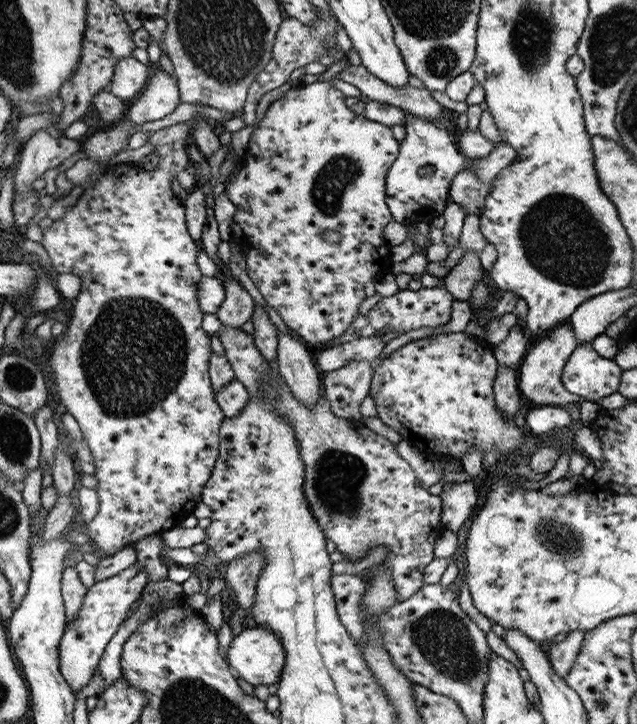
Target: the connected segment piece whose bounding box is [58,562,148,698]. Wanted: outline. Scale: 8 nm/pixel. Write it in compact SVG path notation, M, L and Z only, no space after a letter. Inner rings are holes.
M134 562L114 577L96 582L86 589L81 609L77 612L75 620L69 626L64 626L64 632L58 644L58 671L69 685L74 698L75 694L78 694L89 682L106 644L123 623L127 609L131 608L133 602L140 598L147 581L145 569L136 567L136 562Z

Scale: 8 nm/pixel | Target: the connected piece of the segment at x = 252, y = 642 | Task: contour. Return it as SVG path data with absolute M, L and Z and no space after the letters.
M261 626L244 629L234 636L224 656L231 673L252 686L276 683L285 664L285 653L279 639L269 629Z

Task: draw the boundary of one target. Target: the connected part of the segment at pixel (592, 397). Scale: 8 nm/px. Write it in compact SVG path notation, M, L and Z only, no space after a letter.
M590 342L576 344L573 352L567 358L562 368L561 385L565 391L573 394L579 400L596 402L603 396L613 394L618 390L621 368L611 359L598 355Z

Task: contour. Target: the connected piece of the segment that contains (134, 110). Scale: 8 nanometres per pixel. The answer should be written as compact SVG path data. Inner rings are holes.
M158 68L149 74L141 92L127 102L125 119L135 126L143 126L147 122L169 116L179 103L176 80L171 78L171 74Z

